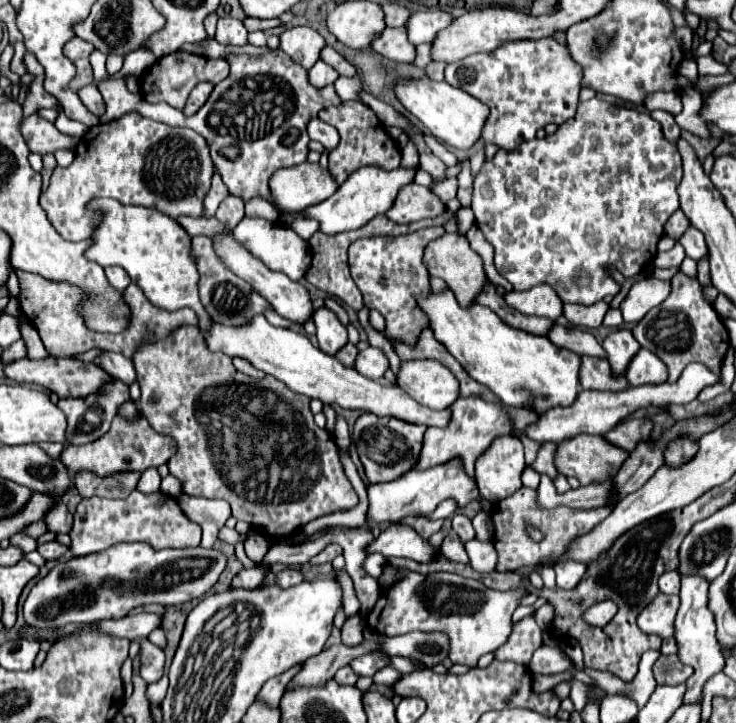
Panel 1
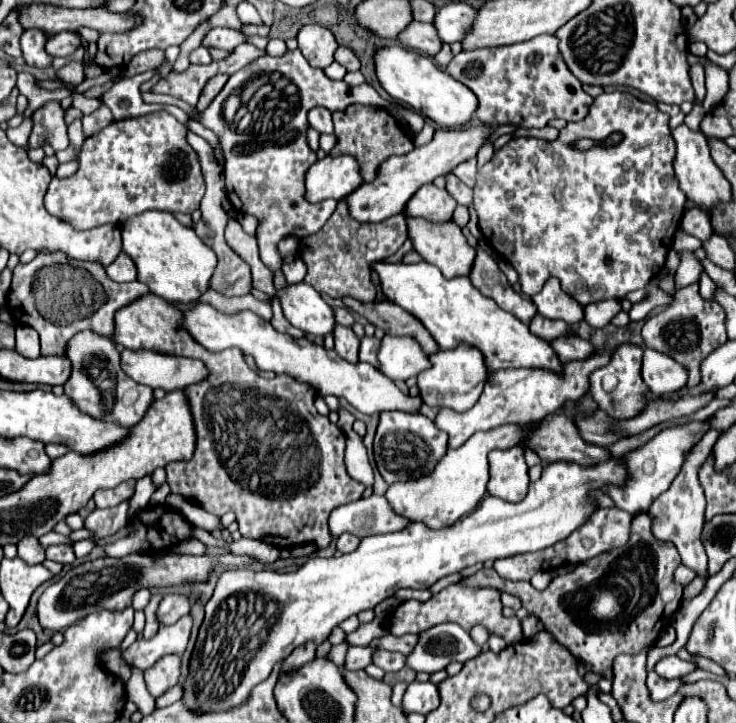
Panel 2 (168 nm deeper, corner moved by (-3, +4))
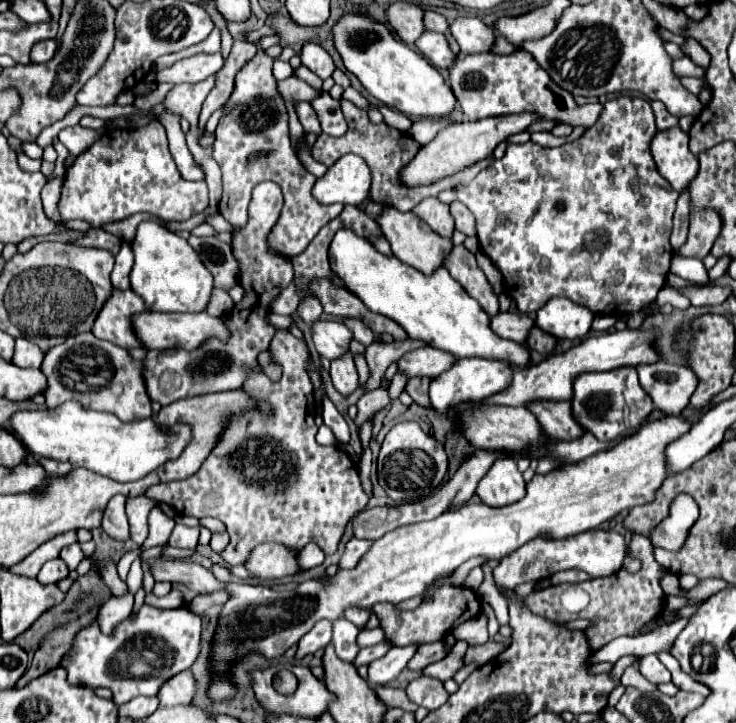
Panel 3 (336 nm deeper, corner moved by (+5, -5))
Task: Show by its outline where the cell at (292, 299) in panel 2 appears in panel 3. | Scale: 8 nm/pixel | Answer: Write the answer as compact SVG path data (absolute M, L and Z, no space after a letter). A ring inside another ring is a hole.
M322 318L310 324L310 336L316 352L328 360L342 356L352 340L352 332L342 322Z

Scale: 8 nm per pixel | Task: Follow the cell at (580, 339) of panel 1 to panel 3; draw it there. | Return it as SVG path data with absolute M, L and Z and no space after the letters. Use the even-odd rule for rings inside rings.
M500 312L492 318L492 330L506 340L514 340L518 344L524 344L528 338L528 332L534 328L534 320L528 314L518 312Z

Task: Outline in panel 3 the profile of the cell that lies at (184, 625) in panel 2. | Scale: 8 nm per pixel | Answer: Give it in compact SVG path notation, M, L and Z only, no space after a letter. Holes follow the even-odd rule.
M144 604L138 614L122 624L118 624L112 636L104 636L96 622L80 630L74 648L60 662L68 672L70 684L80 684L88 688L110 688L114 692L114 702L122 704L136 696L156 696L160 684L174 674L188 670L200 650L202 618L186 612L184 608L164 610ZM130 660L146 660L142 676L134 676L130 670Z

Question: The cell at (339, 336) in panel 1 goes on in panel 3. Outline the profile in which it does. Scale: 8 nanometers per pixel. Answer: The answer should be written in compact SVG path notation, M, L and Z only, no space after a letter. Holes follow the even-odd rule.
M352 352L330 362L330 376L340 394L352 394L358 388L358 372L352 362Z

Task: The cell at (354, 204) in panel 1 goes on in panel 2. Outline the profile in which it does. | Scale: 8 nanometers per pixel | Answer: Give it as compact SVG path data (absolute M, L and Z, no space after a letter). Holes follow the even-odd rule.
M474 125L474 127L464 127L464 129L442 129L438 127L434 131L434 137L430 143L416 147L408 155L402 157L390 157L380 165L378 177L372 183L364 183L358 187L352 195L346 197L350 205L350 215L362 223L376 223L384 221L396 213L402 213L408 199L426 183L432 183L440 175L448 175L454 171L456 165L462 161L468 161L476 157L480 147L488 141L488 125Z

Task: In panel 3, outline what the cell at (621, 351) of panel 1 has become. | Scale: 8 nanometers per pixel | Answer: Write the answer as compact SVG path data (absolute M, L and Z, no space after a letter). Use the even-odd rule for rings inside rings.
M616 368L612 372L588 372L576 378L572 412L588 432L598 436L598 440L614 440L620 436L630 436L640 426L640 422L654 410L652 400L638 384L636 368Z

